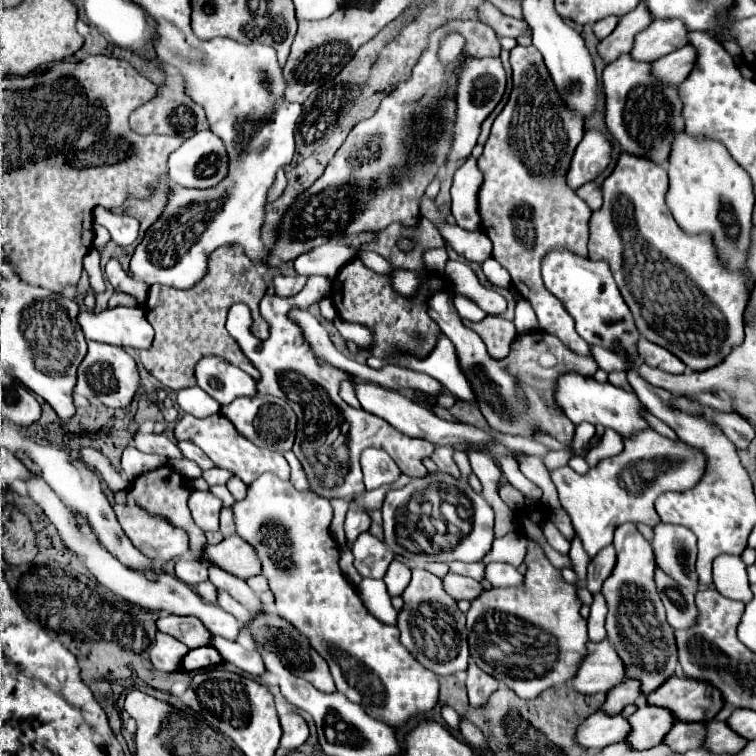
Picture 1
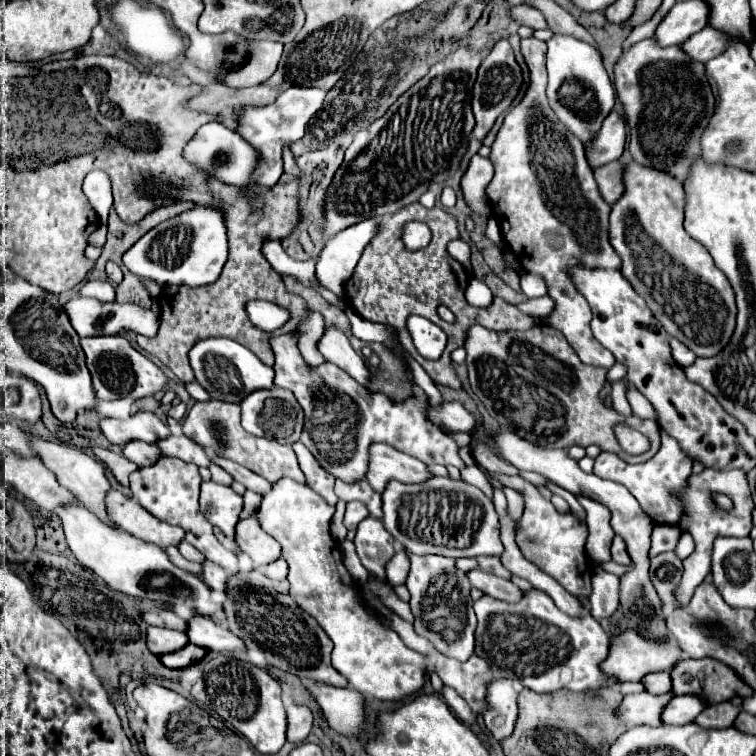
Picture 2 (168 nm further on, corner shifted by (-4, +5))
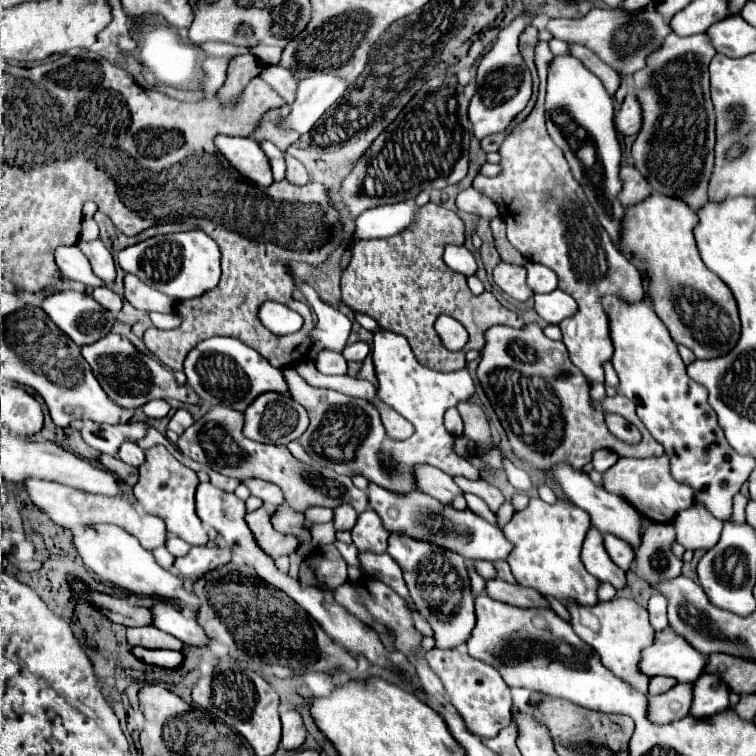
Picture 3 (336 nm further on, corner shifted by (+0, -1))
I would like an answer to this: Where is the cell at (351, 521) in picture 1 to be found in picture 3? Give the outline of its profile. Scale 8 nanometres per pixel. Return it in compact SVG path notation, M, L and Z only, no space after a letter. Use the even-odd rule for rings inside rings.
M341 504L341 506L337 506L333 512L335 512L335 516L333 516L335 530L351 530L351 528L355 526L357 512L355 512L353 506L349 506L349 504Z

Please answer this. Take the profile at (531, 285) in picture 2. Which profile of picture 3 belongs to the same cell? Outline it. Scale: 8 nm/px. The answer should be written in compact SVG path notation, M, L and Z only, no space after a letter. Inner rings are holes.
M527 262L527 280L529 280L529 286L533 288L533 292L537 294L545 294L545 292L553 292L557 288L557 274L543 266L543 264L533 264L533 262Z

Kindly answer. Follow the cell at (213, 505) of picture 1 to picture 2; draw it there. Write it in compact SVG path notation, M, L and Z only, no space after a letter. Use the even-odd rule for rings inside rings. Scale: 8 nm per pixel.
M203 482L201 484L201 498L199 498L201 514L227 538L233 538L233 528L239 520L239 512L243 508L243 500L235 494L229 486Z

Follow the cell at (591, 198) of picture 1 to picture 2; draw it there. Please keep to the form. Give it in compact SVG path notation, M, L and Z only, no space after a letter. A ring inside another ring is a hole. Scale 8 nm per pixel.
M619 162L605 164L595 170L595 180L597 180L599 192L607 204L613 204L623 194L621 174L623 174L623 168Z

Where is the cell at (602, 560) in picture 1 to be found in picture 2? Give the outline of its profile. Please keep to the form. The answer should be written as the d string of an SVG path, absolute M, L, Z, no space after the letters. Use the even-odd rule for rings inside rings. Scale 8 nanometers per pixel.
M615 536L613 538L613 546L611 546L611 558L617 562L617 564L623 564L623 566L629 566L629 554L625 552L625 542L621 540L621 536Z

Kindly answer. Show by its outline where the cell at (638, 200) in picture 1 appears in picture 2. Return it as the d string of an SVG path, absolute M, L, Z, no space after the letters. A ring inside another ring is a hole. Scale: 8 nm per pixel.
M629 164L623 172L623 196L613 204L609 216L609 244L621 258L621 274L629 280L635 292L645 298L653 316L661 322L665 332L681 340L699 358L717 356L733 336L735 330L735 292L727 276L715 266L711 254L703 244L693 240L683 228L683 184L669 176L669 172L657 172L641 164Z

